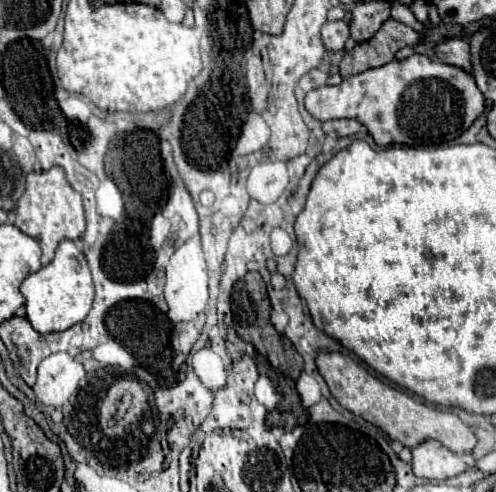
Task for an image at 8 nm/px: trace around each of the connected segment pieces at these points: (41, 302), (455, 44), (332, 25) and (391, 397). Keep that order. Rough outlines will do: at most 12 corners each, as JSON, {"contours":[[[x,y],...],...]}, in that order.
{"contours":[[[61,241],[21,283],[37,333],[87,317],[95,295],[85,255]],[[449,39],[435,53],[447,65],[473,71],[469,43]],[[327,21],[321,37],[329,51],[341,51],[349,39],[345,21]],[[317,357],[331,395],[405,447],[475,449],[455,413],[385,385],[351,357]]]}

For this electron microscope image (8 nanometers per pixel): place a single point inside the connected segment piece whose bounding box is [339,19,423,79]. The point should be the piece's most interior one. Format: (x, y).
(381, 48)

